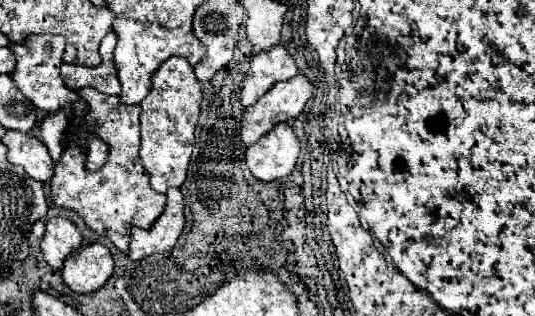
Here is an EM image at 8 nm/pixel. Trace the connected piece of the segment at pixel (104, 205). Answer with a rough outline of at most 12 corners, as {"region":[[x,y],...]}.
{"region":[[78,90],[86,124],[110,144],[86,172],[64,150],[52,202],[128,250],[128,228],[152,228],[166,196],[138,162],[140,106]]}

